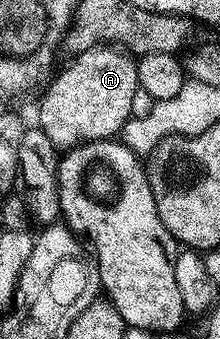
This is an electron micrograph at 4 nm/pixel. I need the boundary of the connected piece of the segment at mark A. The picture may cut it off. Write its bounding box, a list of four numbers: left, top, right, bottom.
[38,45,138,149]

